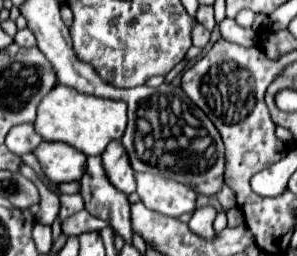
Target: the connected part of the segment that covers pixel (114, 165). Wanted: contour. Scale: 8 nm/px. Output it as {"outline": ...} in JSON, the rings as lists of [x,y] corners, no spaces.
{"outline":[[[113,140],[113,144],[107,146],[107,152],[103,152],[101,158],[111,184],[125,194],[135,192],[135,172],[127,160],[127,152],[123,152],[121,140]]]}

